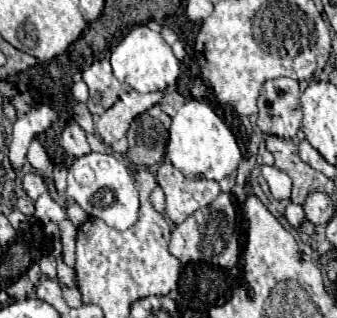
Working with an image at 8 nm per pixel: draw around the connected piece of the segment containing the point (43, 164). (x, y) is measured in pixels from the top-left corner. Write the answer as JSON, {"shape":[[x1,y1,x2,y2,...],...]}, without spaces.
{"shape":[[33,140,33,142,31,142,27,160,29,160,29,164,33,166,33,170,43,178,43,184,45,184,47,192,51,194,51,198,53,198,63,210,67,210,67,202,65,202,65,198,61,198,61,196,57,194,55,184,51,182,51,180,53,180,53,164,51,164,51,160,47,158,47,154,45,154,43,146,39,144,39,140]]}

